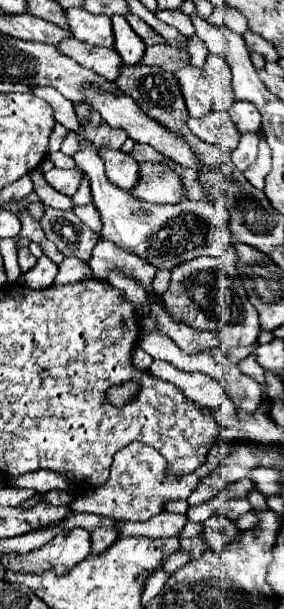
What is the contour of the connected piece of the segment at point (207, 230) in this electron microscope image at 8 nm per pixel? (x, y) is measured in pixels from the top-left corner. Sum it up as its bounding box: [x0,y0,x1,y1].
[74,139,230,271]

